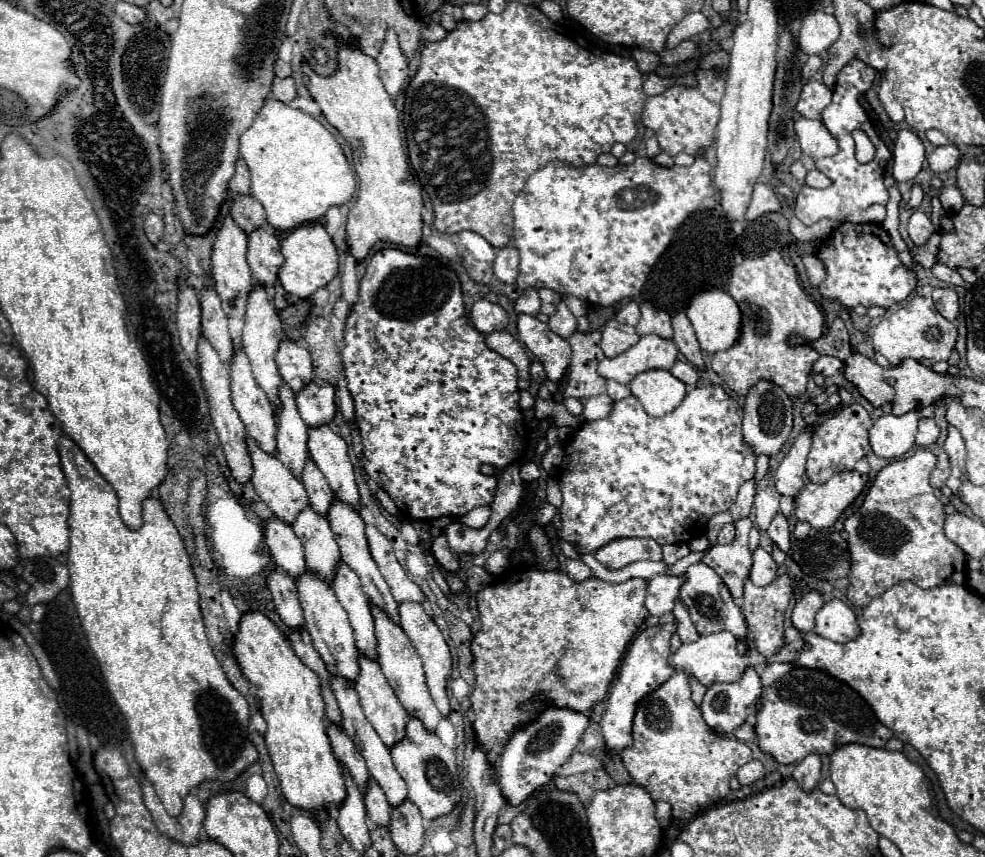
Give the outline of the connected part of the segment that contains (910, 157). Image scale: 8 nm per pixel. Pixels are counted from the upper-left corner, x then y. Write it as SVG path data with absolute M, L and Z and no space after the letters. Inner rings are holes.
M902 129L898 133L892 155L894 155L892 177L896 181L912 181L920 173L922 163L926 159L922 141L908 129Z

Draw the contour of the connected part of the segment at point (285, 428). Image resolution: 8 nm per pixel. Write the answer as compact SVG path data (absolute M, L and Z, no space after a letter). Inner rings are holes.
M288 385L280 387L282 413L278 415L278 459L294 473L294 477L302 477L304 465L308 457L308 425L302 421L294 393Z

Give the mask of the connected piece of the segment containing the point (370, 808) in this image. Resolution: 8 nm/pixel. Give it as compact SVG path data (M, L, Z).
M374 779L368 781L368 791L364 793L364 801L366 801L366 811L368 811L370 823L378 825L378 827L388 827L392 807L388 805L384 791L380 789L380 785Z

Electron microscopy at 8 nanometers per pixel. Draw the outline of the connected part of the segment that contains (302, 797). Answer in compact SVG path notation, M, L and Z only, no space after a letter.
M262 613L242 615L240 631L234 637L234 657L242 667L244 677L256 687L260 711L268 723L264 733L266 749L286 801L292 807L314 815L328 805L340 807L346 799L346 787L342 767L336 761L326 735L328 721L316 673L296 657L280 629Z

